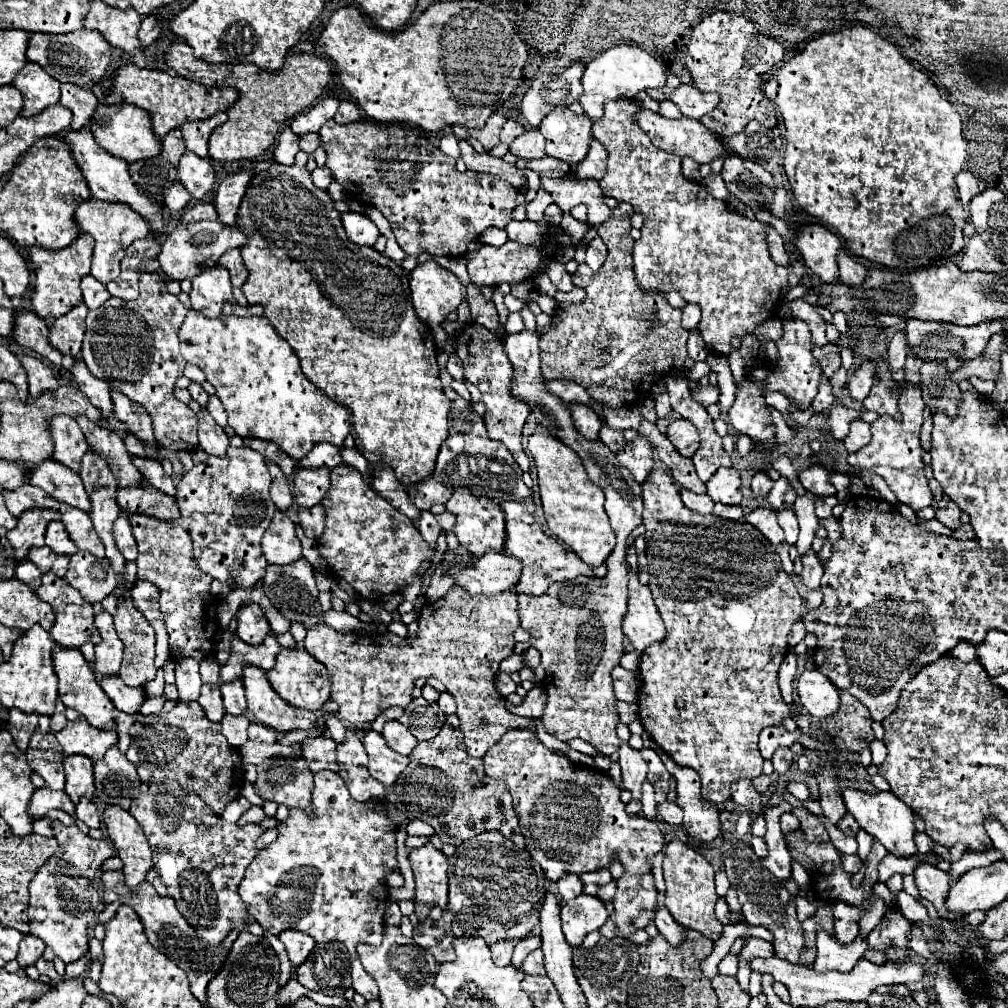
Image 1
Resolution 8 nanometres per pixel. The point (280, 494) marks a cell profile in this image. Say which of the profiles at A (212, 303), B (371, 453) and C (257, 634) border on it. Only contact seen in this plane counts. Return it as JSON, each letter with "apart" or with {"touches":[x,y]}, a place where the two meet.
{"A":"apart","B":"apart","C":"apart"}

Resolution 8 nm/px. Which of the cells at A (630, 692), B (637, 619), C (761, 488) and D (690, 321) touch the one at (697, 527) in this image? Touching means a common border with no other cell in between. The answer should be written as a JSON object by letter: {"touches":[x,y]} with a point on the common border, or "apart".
{"A":{"touches":[638,686]},"B":{"touches":[660,617]},"C":"apart","D":"apart"}

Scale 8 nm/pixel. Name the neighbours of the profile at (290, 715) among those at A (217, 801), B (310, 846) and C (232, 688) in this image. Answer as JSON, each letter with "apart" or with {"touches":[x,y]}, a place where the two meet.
{"A":"apart","B":"apart","C":{"touches":[245,692]}}

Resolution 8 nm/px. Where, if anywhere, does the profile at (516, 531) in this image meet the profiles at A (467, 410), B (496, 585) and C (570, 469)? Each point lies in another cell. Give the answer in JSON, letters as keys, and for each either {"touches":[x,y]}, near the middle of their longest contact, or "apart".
{"A":{"touches":[512,499]},"B":{"touches":[519,567]},"C":{"touches":[565,545]}}

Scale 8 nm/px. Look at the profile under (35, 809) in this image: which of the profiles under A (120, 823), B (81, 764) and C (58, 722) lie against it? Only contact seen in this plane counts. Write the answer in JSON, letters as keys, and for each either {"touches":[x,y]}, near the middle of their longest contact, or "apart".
{"A":"apart","B":{"touches":[69,797]},"C":"apart"}

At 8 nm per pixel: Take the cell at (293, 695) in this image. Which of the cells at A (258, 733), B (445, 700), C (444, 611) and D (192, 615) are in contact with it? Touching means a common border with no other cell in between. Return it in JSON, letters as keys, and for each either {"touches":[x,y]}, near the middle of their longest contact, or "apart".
{"A":"apart","B":"apart","C":{"touches":[324,667]},"D":"apart"}

